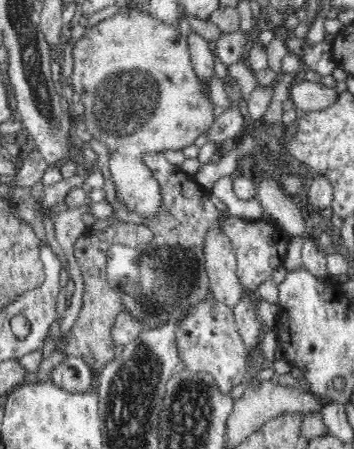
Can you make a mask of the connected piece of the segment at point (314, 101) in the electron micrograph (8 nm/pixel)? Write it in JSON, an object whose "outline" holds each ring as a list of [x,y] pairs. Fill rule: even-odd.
{"outline":[[[303,80],[292,84],[289,97],[296,108],[308,112],[318,111],[331,105],[338,99],[338,94],[335,89],[326,87],[322,83]]]}

